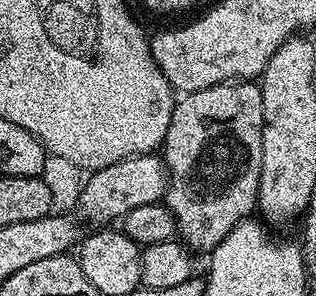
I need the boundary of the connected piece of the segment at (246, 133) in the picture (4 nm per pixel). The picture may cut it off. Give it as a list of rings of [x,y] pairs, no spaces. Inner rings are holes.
[[[253,81],[211,85],[207,89],[182,94],[174,102],[171,125],[163,137],[165,170],[169,172],[169,185],[165,188],[163,203],[173,215],[176,234],[184,246],[190,249],[198,247],[204,253],[212,252],[223,237],[254,214],[257,190],[261,184],[264,124],[261,88]]]

